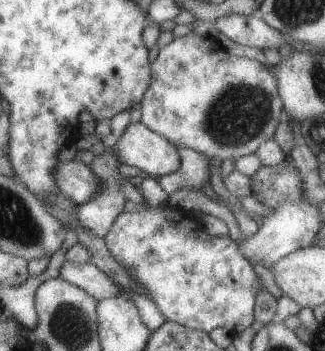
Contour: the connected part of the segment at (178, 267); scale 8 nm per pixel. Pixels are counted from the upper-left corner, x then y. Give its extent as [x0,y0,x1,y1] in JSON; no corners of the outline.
[104,203,263,335]

